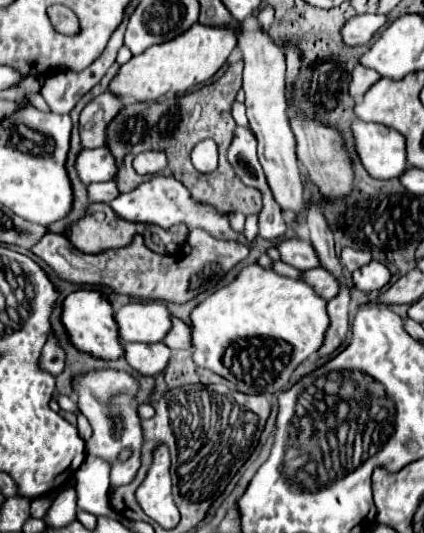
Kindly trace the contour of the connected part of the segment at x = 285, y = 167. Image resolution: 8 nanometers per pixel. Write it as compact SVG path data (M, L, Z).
M260 28L254 32L242 30L238 36L238 48L244 54L244 92L246 92L246 108L248 122L258 140L258 158L264 168L266 180L274 192L276 202L282 210L292 210L300 214L304 210L302 202L302 174L300 162L296 156L296 140L288 120L288 104L284 96L284 74L286 74L286 58L282 56L282 48L276 46L268 34Z

